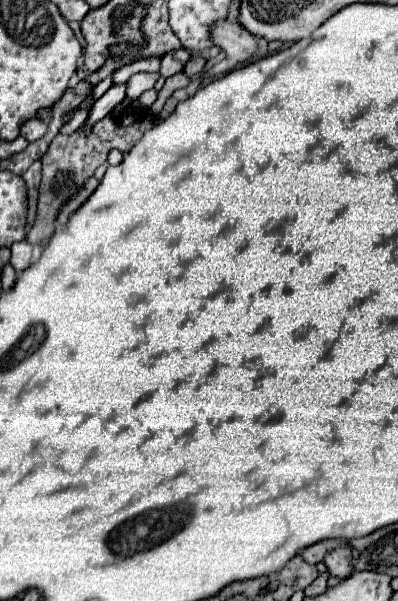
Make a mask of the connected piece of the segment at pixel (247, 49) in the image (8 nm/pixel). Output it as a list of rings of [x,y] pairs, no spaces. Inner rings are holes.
[[[221,20],[219,24],[215,24],[213,42],[225,50],[225,60],[221,60],[219,66],[211,68],[213,74],[225,74],[233,70],[235,66],[247,62],[257,50],[257,38],[237,22],[229,20]]]

